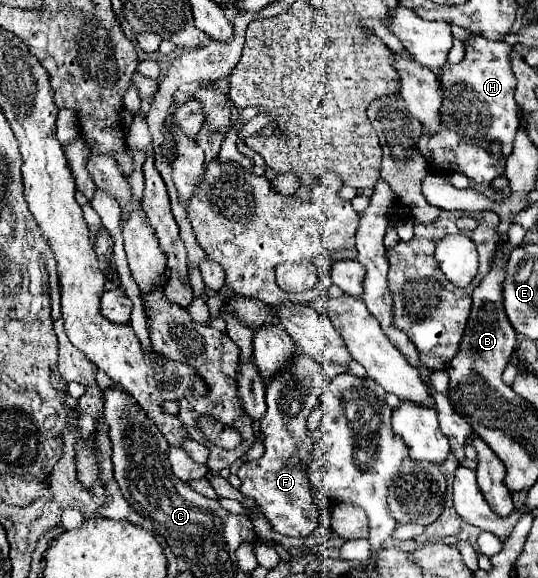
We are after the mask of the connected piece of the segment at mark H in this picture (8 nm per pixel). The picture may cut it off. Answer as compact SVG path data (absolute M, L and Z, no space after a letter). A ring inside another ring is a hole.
M475 37L473 43L465 43L465 59L459 65L449 65L439 73L443 85L443 133L435 137L419 139L419 151L427 157L429 169L435 173L461 171L479 185L491 185L497 175L505 173L505 161L493 159L487 151L487 143L499 141L503 155L513 149L515 129L519 127L517 103L513 91L517 85L511 69L513 45L505 41L487 41Z

